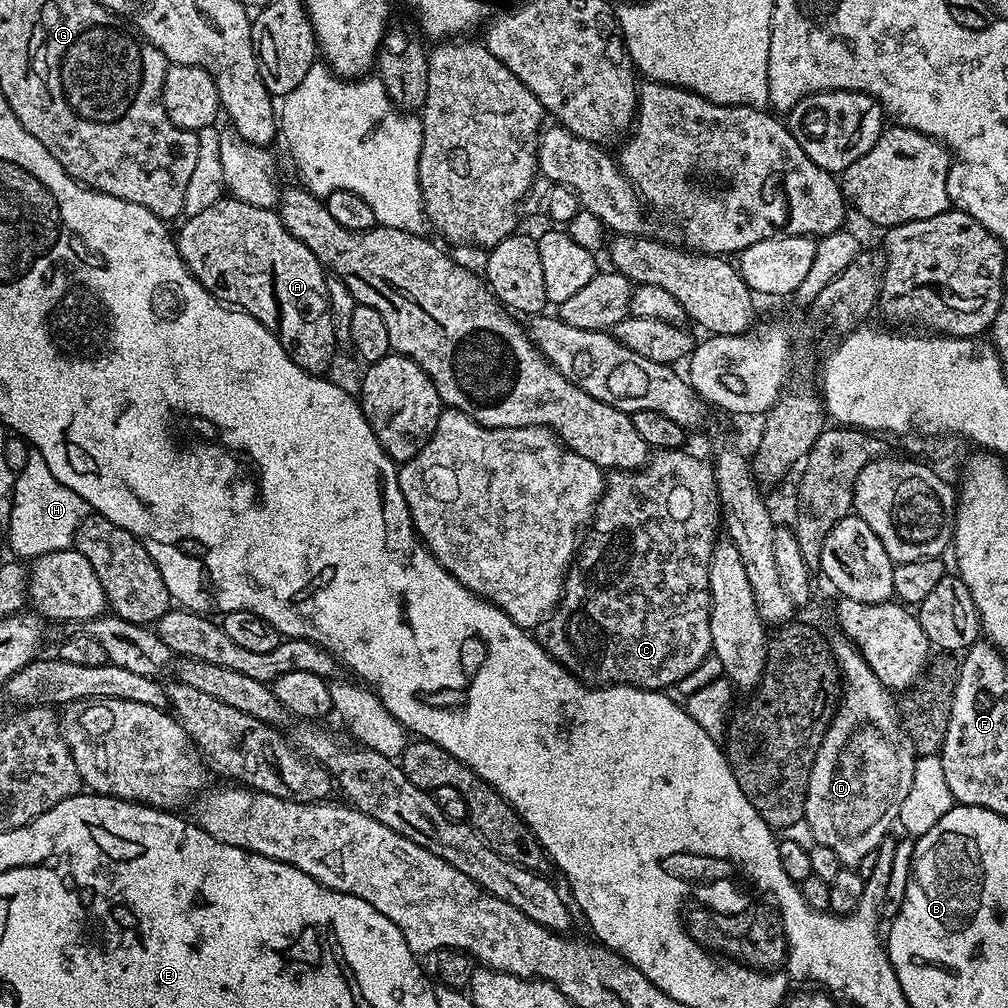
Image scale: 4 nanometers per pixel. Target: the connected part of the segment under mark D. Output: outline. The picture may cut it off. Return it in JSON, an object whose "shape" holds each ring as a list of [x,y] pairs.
{"shape":[[[843,638],[833,639],[831,641],[832,656],[836,660],[836,667],[839,675],[842,677],[842,695],[839,697],[838,703],[835,705],[832,713],[832,722],[829,724],[826,734],[822,738],[820,748],[816,752],[815,758],[812,759],[812,773],[810,774],[810,782],[808,783],[808,793],[806,794],[806,802],[804,803],[804,820],[808,828],[812,831],[812,840],[822,846],[830,846],[830,850],[834,850],[834,854],[838,854],[841,865],[844,866],[860,866],[864,859],[867,861],[869,857],[875,853],[886,837],[888,832],[897,823],[900,815],[900,807],[906,798],[906,794],[910,794],[910,781],[914,778],[914,766],[917,762],[917,755],[912,750],[910,738],[902,730],[902,721],[898,715],[898,704],[894,699],[893,693],[885,688],[884,683],[874,674],[874,670],[870,670],[870,666],[862,658],[862,654],[850,643],[849,640]]]}

